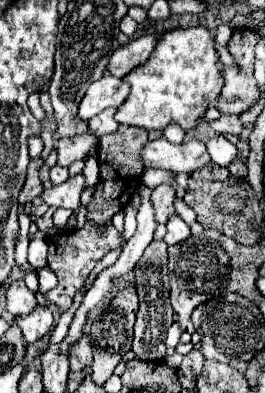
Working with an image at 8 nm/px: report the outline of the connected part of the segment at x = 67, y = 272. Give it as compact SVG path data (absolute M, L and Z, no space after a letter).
M87 219L85 225L79 231L63 231L55 233L55 237L49 243L49 257L47 257L47 267L57 275L59 283L55 289L47 293L47 299L55 303L61 311L69 311L73 305L73 299L77 293L85 289L85 283L89 279L89 273L95 269L95 265L111 251L117 249L123 241L123 233L119 233L113 223L99 227L93 219Z

